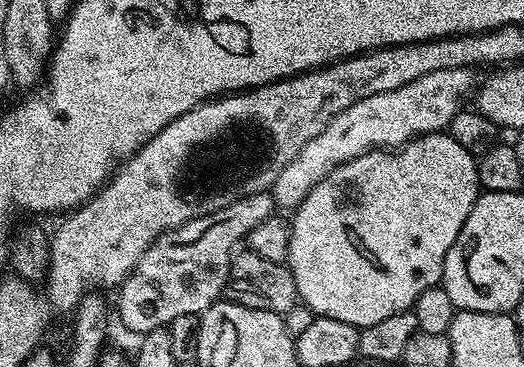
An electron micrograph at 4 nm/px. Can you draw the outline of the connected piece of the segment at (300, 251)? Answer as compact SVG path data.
M431 131L428 135L419 135L409 143L403 143L395 151L375 149L352 161L342 163L315 185L312 193L308 193L308 197L304 197L302 204L293 212L294 219L289 220L290 240L288 241L286 263L296 281L299 300L309 307L315 316L344 321L359 329L376 325L376 321L384 321L384 317L392 317L401 311L411 310L414 302L420 297L420 293L441 284L444 257L448 257L448 249L452 249L464 221L468 221L468 213L472 213L472 205L478 200L479 194L478 159L469 154L464 149L464 145L460 145L460 141L456 141L449 133L441 131Z

